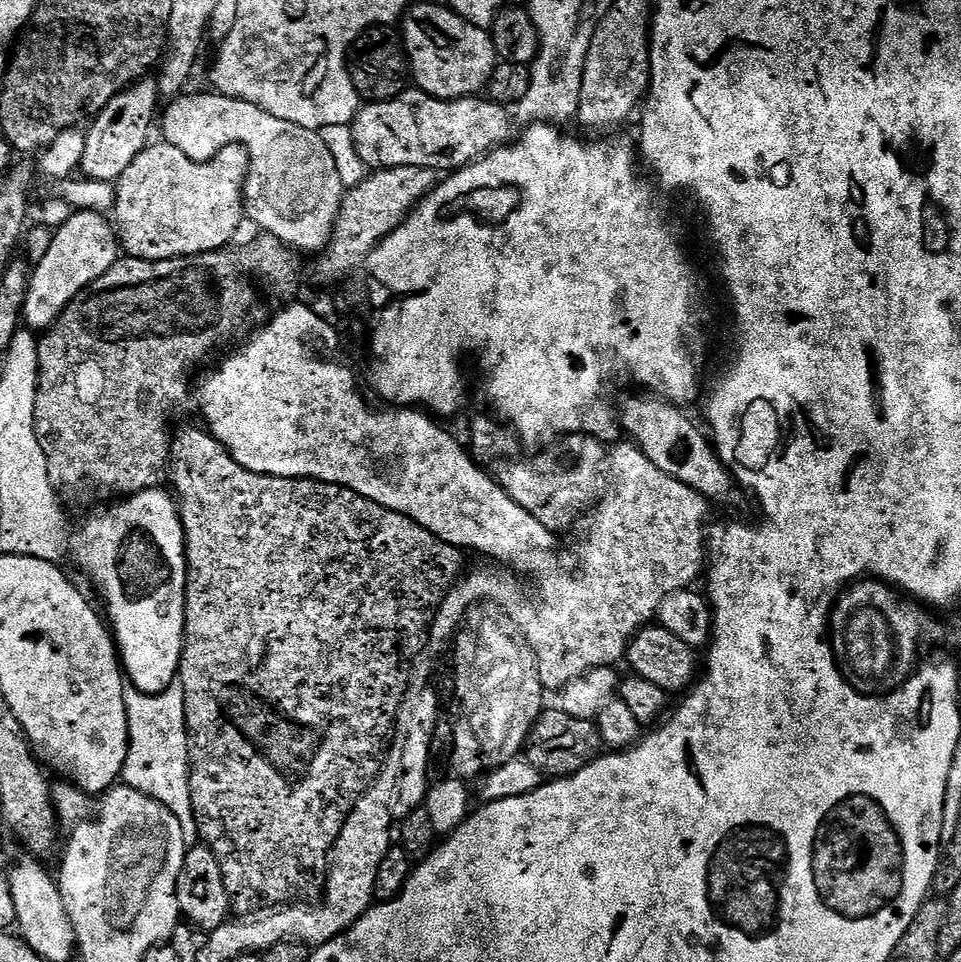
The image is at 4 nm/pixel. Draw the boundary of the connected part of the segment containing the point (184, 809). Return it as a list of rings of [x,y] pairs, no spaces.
[[[173,682],[164,692],[151,696],[131,686],[124,689],[128,719],[128,753],[124,763],[123,783],[148,797],[162,802],[179,818],[183,841],[189,846],[199,843],[197,820],[194,818],[190,796],[188,769],[188,727],[184,717],[184,691]]]

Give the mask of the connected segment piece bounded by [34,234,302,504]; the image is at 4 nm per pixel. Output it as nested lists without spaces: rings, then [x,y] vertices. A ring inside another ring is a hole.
[[[260,234],[256,240],[256,244],[248,244],[245,248],[236,248],[233,252],[228,251],[214,251],[198,253],[196,256],[178,257],[176,260],[168,261],[146,261],[146,260],[134,260],[129,258],[117,259],[114,266],[110,266],[110,270],[106,270],[106,274],[102,274],[93,284],[90,285],[86,291],[77,296],[75,300],[69,304],[68,309],[64,311],[62,315],[56,319],[56,323],[51,328],[47,329],[43,333],[44,337],[39,337],[38,340],[38,362],[40,363],[40,381],[38,382],[38,390],[36,391],[36,405],[34,406],[34,418],[36,419],[37,436],[41,443],[44,445],[46,454],[46,462],[48,463],[49,480],[55,488],[56,492],[59,493],[65,501],[69,500],[72,504],[88,504],[95,496],[116,496],[112,498],[127,498],[129,496],[136,495],[137,492],[144,492],[148,488],[155,488],[161,483],[160,475],[165,475],[166,469],[170,464],[170,457],[172,455],[172,438],[173,433],[168,432],[168,423],[172,420],[172,415],[180,416],[188,407],[193,407],[194,404],[194,384],[192,388],[192,371],[219,346],[220,340],[228,340],[240,327],[244,324],[244,319],[248,316],[248,311],[252,308],[252,303],[256,300],[256,292],[252,289],[252,284],[248,281],[248,276],[260,275],[270,287],[276,292],[281,292],[282,295],[288,296],[296,288],[296,283],[300,280],[300,259],[302,259],[301,253],[296,251],[295,248],[290,248],[283,244],[278,238],[269,236],[267,234]]]

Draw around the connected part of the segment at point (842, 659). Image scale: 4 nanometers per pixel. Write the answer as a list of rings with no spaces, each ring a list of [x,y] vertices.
[[[871,578],[853,583],[840,599],[835,601],[830,613],[832,648],[836,651],[836,663],[839,664],[845,680],[866,696],[883,696],[901,688],[921,663],[920,643],[927,636],[932,640],[940,640],[944,636],[943,626],[935,624],[923,610],[925,611],[915,599],[905,598],[891,584]]]

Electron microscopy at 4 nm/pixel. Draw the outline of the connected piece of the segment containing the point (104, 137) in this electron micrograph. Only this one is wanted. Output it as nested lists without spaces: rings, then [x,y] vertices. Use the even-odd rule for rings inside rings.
[[[152,78],[137,80],[129,88],[110,98],[106,107],[87,125],[86,154],[82,154],[80,163],[83,179],[107,184],[117,181],[139,152],[149,146],[148,135],[152,132],[152,119],[155,116],[157,119],[160,102],[162,104],[160,86]],[[156,107],[158,107],[157,112]]]

